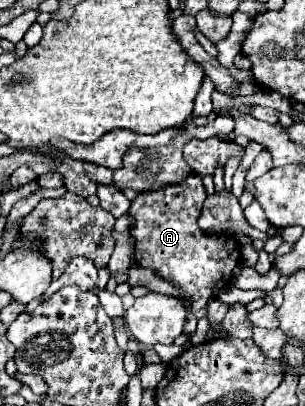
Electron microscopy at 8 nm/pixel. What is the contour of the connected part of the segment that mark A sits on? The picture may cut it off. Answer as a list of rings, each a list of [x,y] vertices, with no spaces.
[[[192,173],[184,183],[138,193],[128,209],[128,215],[134,219],[130,235],[134,237],[136,263],[156,271],[158,277],[180,289],[184,303],[198,319],[206,317],[206,303],[230,281],[232,269],[240,261],[240,245],[234,237],[204,233],[196,225],[204,199],[202,177]]]

